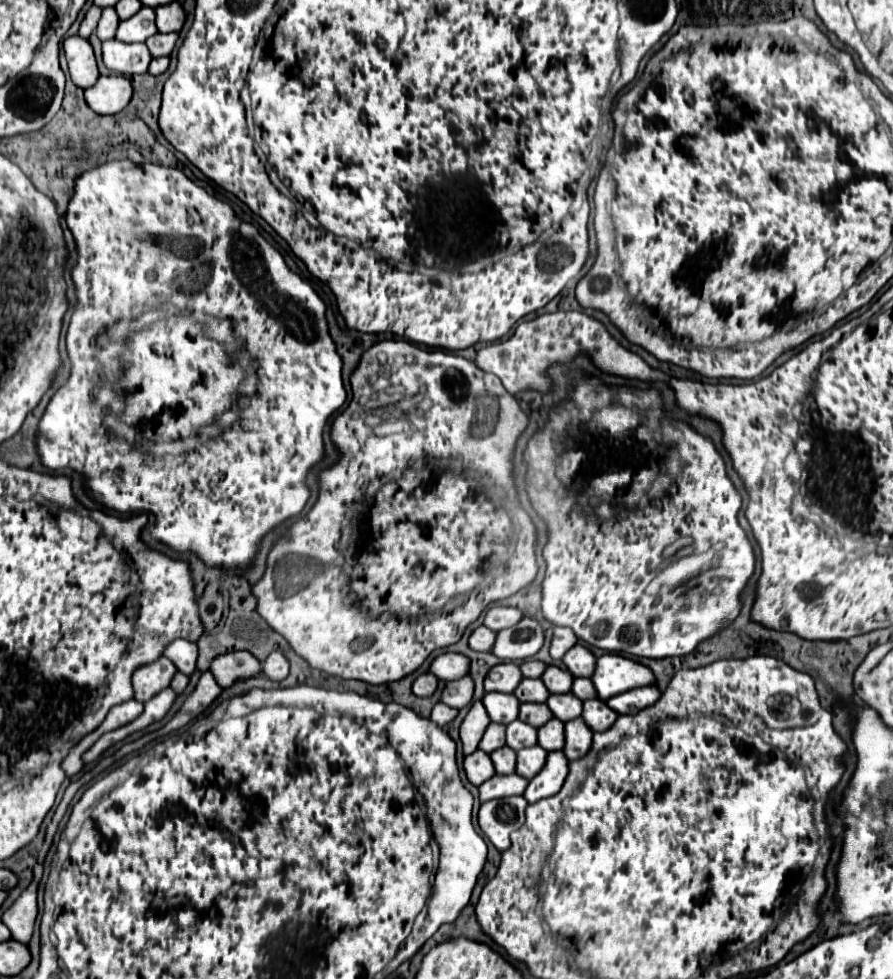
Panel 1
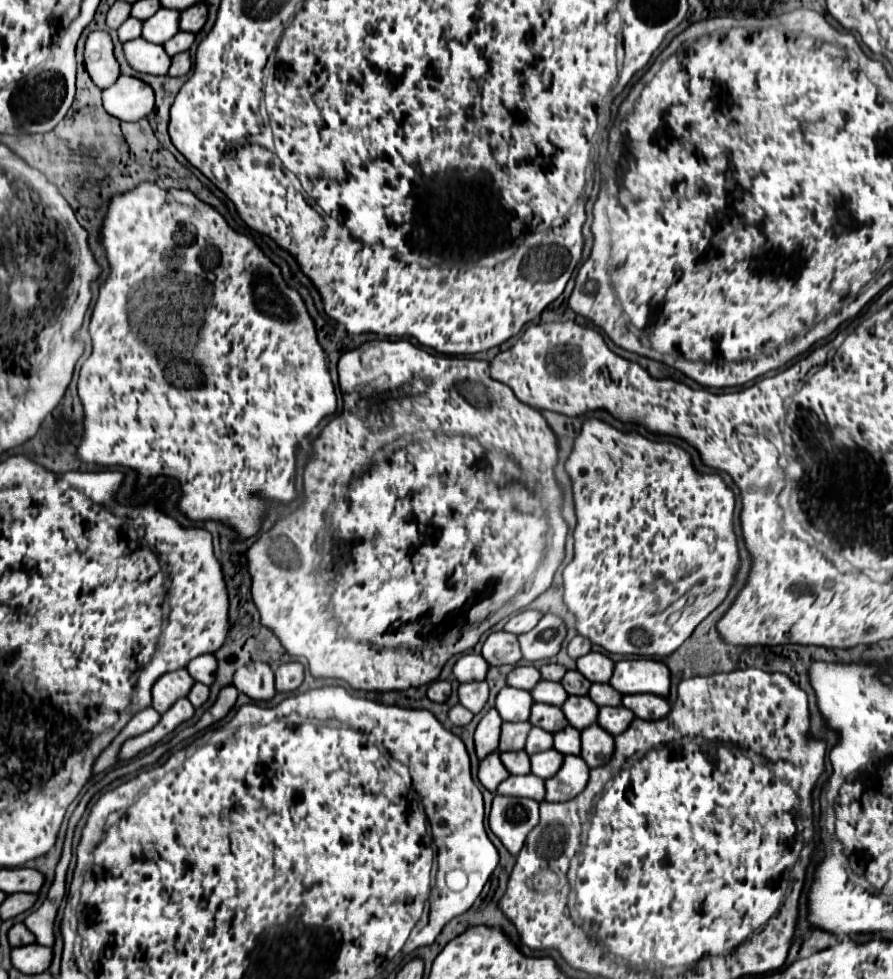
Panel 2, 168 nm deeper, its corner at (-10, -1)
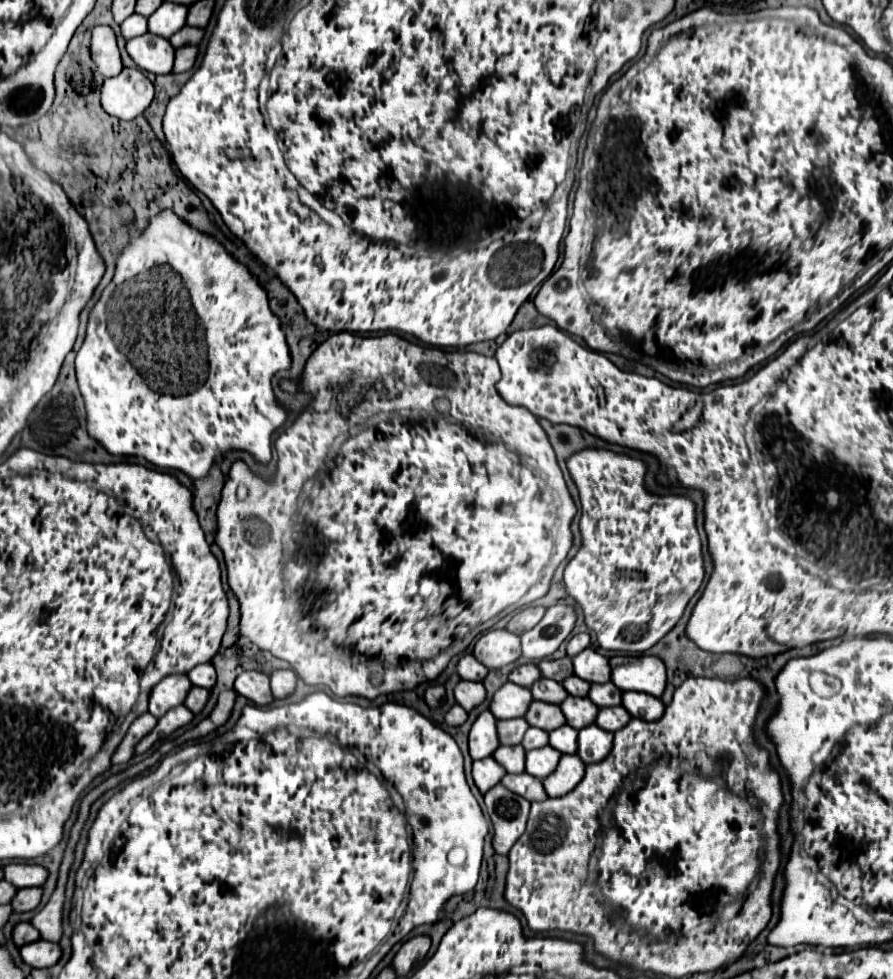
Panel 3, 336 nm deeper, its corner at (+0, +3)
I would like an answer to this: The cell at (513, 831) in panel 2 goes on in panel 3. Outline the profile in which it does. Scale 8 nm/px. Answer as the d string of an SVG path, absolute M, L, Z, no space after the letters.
M502 784L490 788L484 794L484 802L494 826L494 838L492 838L494 850L498 854L508 854L526 828L530 802L506 790Z

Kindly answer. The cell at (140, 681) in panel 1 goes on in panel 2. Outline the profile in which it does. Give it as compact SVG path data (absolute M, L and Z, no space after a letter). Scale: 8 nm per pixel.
M186 668L164 674L152 688L152 708L164 714L176 700L186 698L192 686L194 686L194 680Z

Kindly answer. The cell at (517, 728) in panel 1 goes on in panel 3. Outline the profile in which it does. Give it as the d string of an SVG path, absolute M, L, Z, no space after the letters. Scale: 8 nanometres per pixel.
M528 728L522 740L524 750L534 750L534 748L542 748L548 744L548 734L540 728Z

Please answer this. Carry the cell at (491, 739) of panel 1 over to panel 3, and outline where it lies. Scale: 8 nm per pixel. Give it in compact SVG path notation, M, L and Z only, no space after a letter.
M510 718L510 720L498 720L498 738L502 746L516 746L522 742L522 736L528 728L528 722L524 718Z

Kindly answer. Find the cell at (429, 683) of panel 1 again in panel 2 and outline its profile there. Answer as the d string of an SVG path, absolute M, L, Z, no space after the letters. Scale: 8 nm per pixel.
M436 680L436 682L430 684L430 688L428 688L428 698L430 698L432 702L442 704L442 702L448 700L448 696L450 696L450 682L446 682L446 680Z

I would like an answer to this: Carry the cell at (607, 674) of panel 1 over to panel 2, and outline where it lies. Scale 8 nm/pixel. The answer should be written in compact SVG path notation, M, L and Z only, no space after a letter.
M620 660L610 684L622 694L640 692L666 698L670 694L670 670L658 660Z

